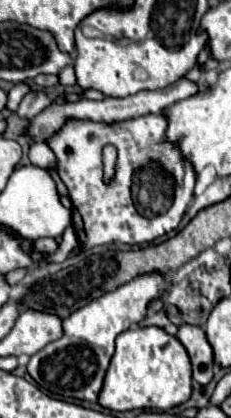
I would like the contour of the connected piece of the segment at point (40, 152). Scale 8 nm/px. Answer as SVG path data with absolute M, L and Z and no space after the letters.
M34 143L30 147L30 163L42 169L54 169L56 167L56 157L50 151L50 147L46 143Z

